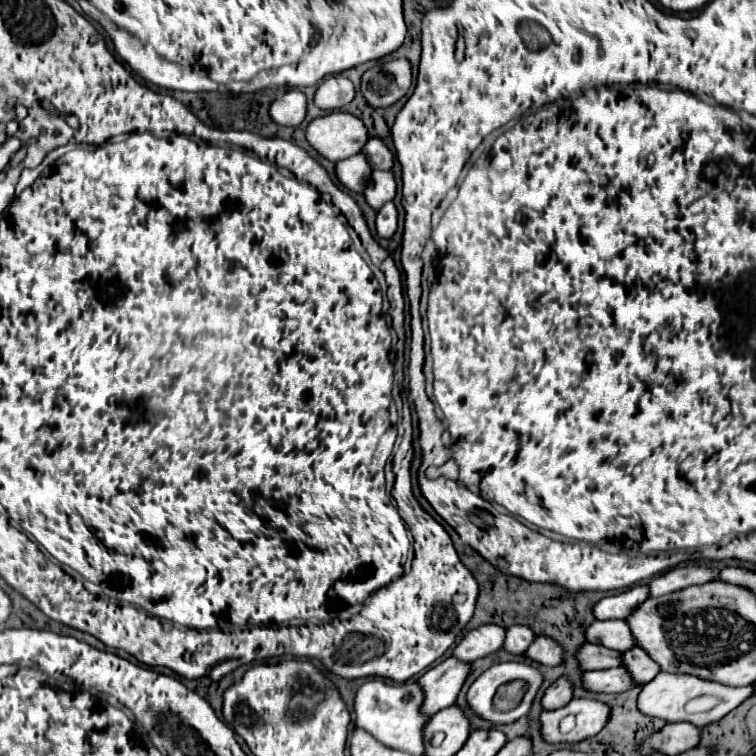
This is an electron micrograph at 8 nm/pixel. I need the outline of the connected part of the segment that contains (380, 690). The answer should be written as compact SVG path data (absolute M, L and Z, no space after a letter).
M385 679L367 681L357 689L355 699L353 699L353 713L355 713L353 725L357 729L371 733L381 745L387 745L389 749L399 749L411 755L421 755L425 751L421 727L429 719L419 713L421 701L423 701L423 693L419 685L415 685L413 679L405 683L391 683Z

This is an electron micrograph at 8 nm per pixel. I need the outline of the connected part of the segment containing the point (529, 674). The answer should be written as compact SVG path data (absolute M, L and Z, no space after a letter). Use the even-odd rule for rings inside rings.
M517 661L497 663L497 665L493 665L493 667L489 667L483 675L479 675L479 677L471 683L465 699L467 699L469 709L471 709L477 717L481 717L481 719L485 719L485 721L489 721L489 723L493 723L493 725L509 725L509 723L517 721L519 717L523 717L523 715L529 713L531 701L533 701L537 689L541 687L541 681L543 681L541 673L539 673L537 667L533 667L531 663L517 663ZM515 679L523 679L523 681L527 683L527 693L525 693L525 697L523 697L523 701L521 701L513 711L507 711L507 713L495 711L495 709L493 709L493 695L495 695L495 691L499 689L499 685L503 685L503 683L507 683L507 681L515 681Z

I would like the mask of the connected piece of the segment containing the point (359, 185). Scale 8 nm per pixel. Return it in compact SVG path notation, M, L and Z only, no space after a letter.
M357 153L357 155L351 155L343 161L337 161L335 163L335 173L337 173L337 179L343 187L347 187L349 191L361 193L365 189L367 181L369 181L371 167L365 161L365 155Z

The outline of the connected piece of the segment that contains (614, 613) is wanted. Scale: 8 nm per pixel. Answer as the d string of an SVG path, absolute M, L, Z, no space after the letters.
M635 585L619 595L609 595L603 597L599 603L593 607L593 615L599 621L607 619L625 619L635 611L635 605L643 603L647 599L647 587L645 585Z

